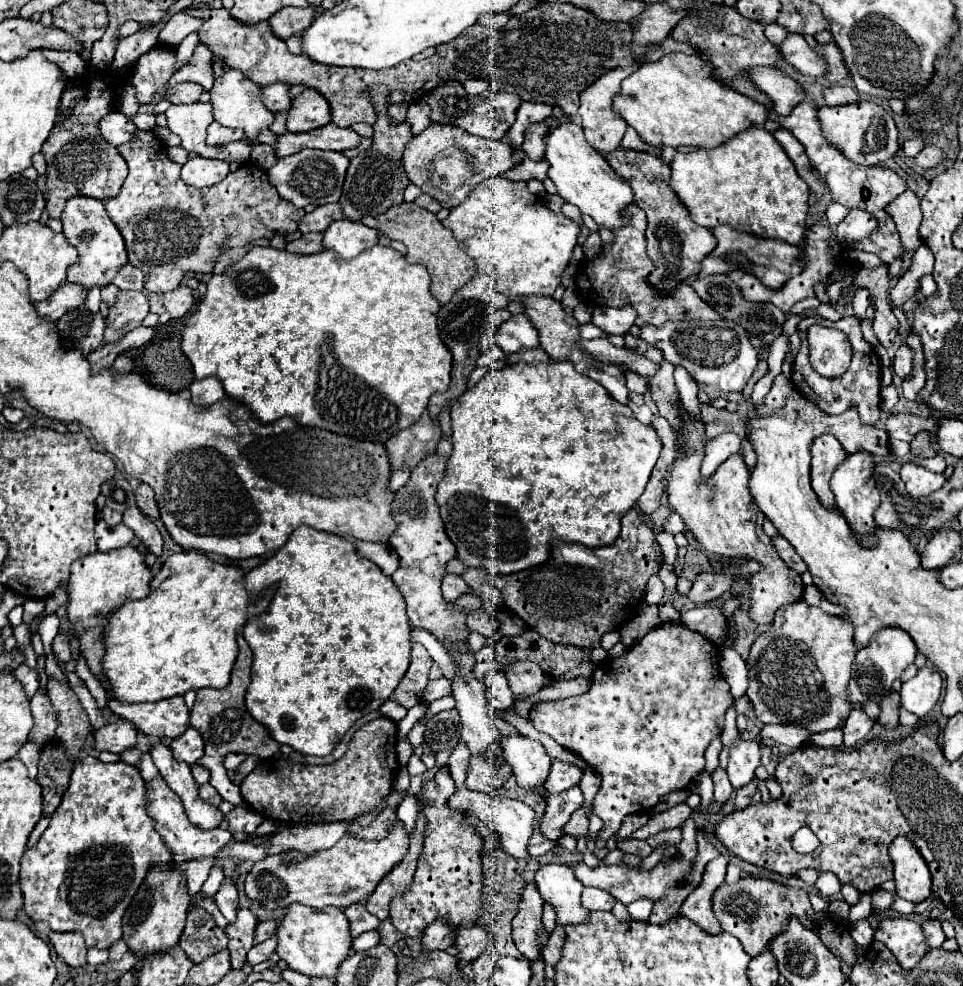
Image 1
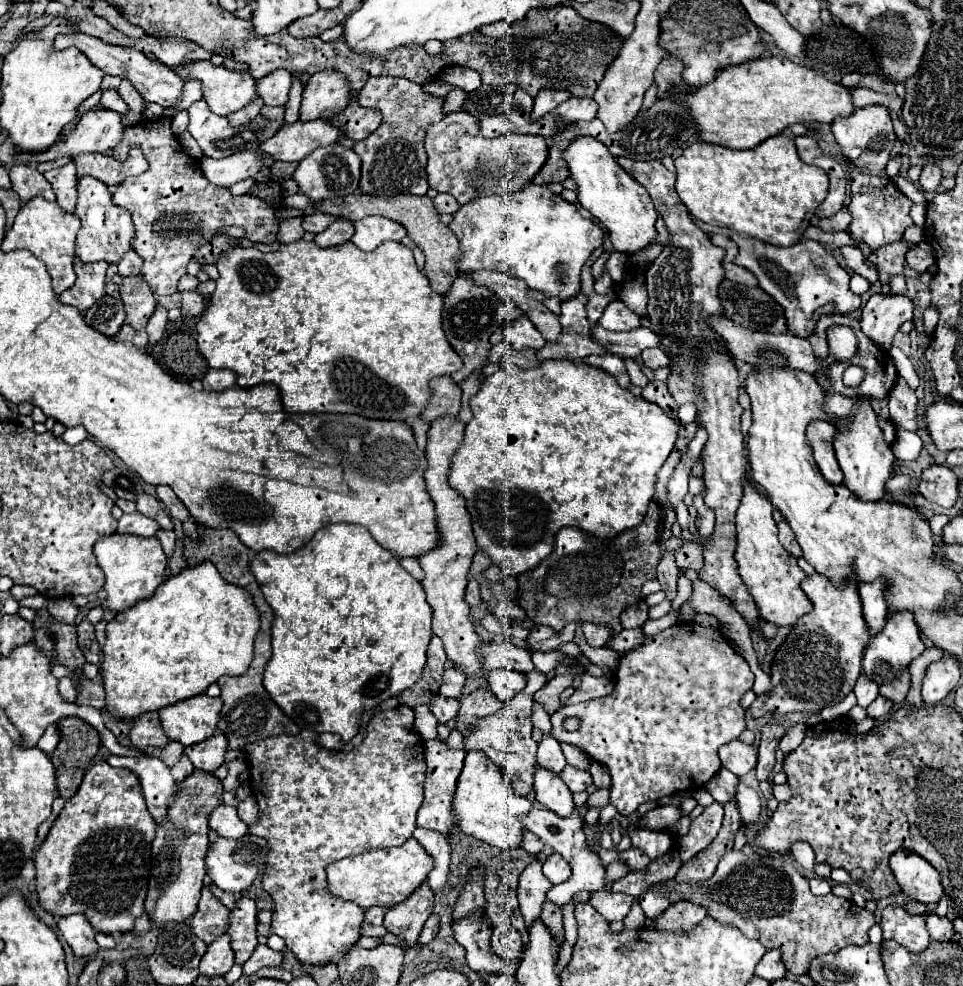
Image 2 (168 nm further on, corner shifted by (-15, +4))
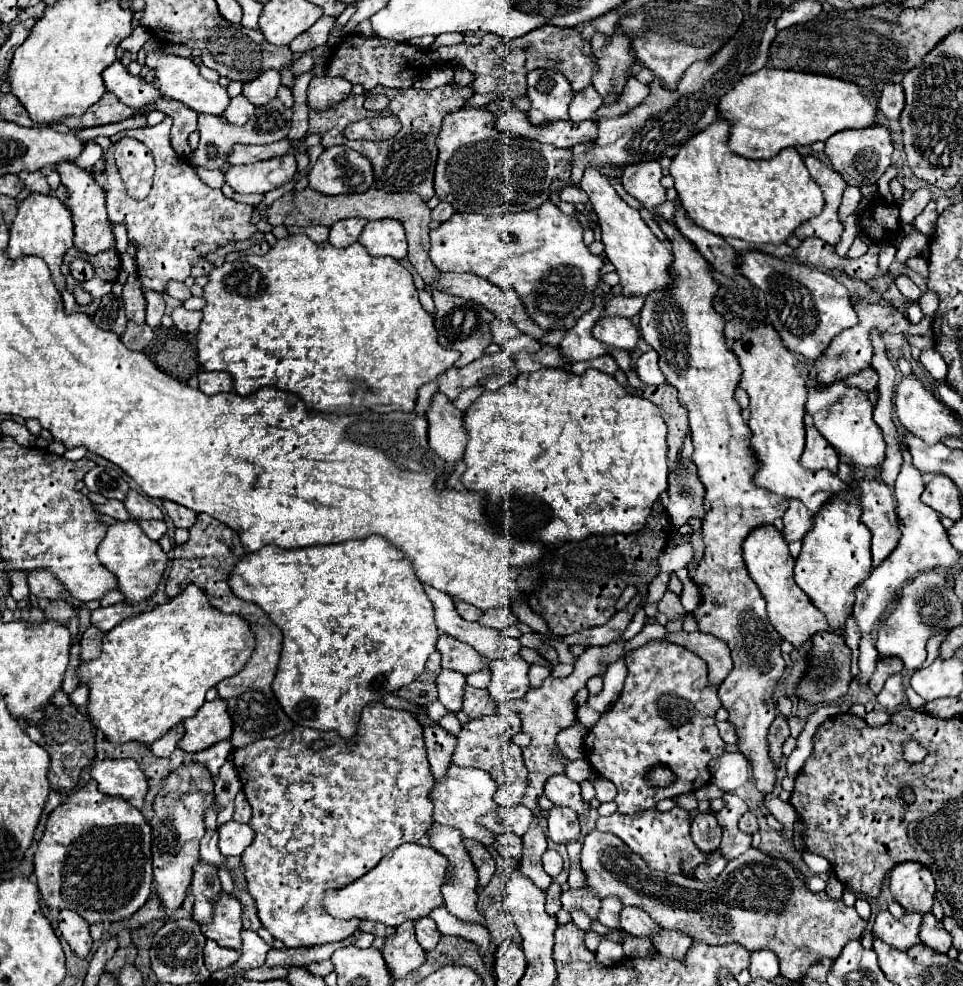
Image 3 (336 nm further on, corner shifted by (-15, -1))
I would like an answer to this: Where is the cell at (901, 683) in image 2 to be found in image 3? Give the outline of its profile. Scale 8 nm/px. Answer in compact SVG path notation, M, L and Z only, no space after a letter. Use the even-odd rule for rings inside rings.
M880 659L876 665L876 675L872 675L872 683L868 685L872 689L874 695L878 695L884 687L884 683L892 677L902 673L904 663L900 663L900 659Z

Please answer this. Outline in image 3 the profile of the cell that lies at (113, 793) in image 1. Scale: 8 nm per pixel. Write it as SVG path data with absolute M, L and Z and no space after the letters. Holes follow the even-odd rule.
M94 779L88 781L80 791L68 795L68 799L50 813L48 817L48 823L46 823L46 831L44 831L44 837L38 841L38 849L34 853L34 875L36 875L36 883L38 883L38 889L42 893L42 899L44 903L50 907L50 909L72 909L76 911L78 915L82 915L86 919L86 923L94 925L94 923L104 923L104 925L110 925L110 923L116 923L116 921L122 921L122 919L128 919L132 917L150 897L152 893L152 855L150 855L150 825L146 823L144 815L132 807L126 799L122 797L112 797L112 795L104 795L102 791L98 791Z

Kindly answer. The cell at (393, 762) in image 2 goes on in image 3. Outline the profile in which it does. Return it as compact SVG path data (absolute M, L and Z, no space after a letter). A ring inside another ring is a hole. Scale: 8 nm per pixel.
M376 701L362 711L356 735L360 741L356 749L348 751L344 741L338 741L336 731L294 727L288 735L258 739L232 753L232 763L254 813L248 825L256 837L242 853L248 893L256 901L262 927L286 947L314 947L352 937L360 921L328 915L322 905L324 889L358 879L402 843L414 843L424 837L426 829L434 823L430 801L434 775L424 751L424 733L418 719L410 711L390 709ZM316 739L326 741L326 747L312 751L310 745Z

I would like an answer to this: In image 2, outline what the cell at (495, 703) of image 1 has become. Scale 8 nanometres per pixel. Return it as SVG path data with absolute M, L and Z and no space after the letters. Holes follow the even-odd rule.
M492 670L488 672L488 688L502 700L510 702L526 686L526 676L516 670Z

